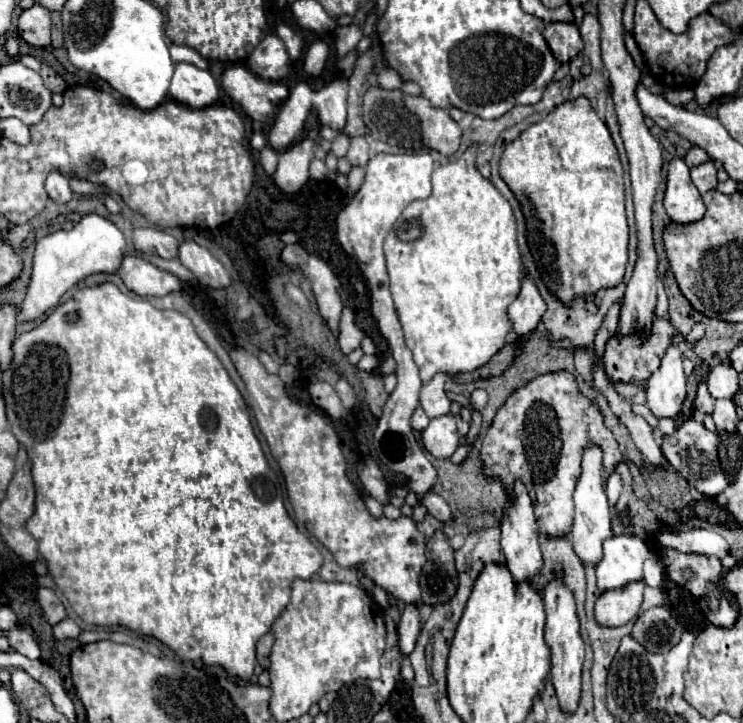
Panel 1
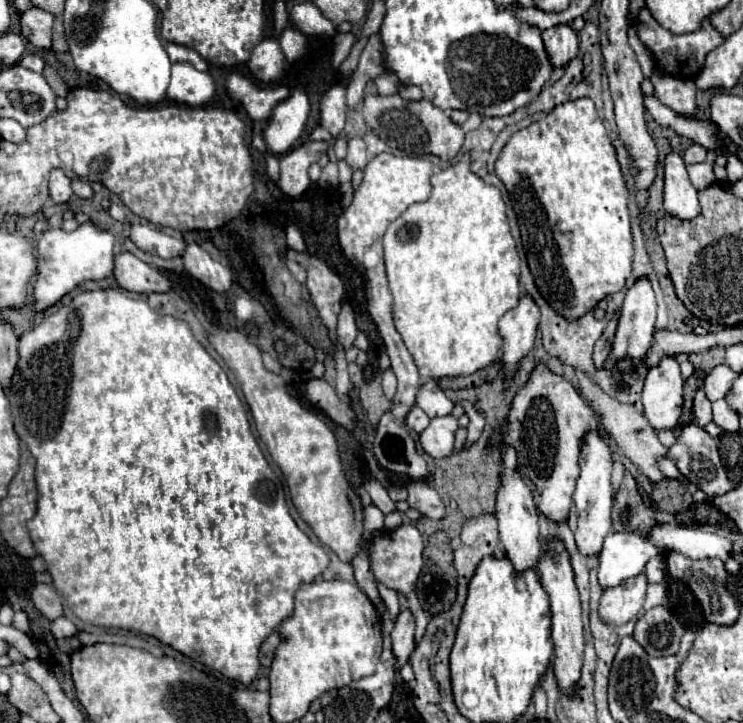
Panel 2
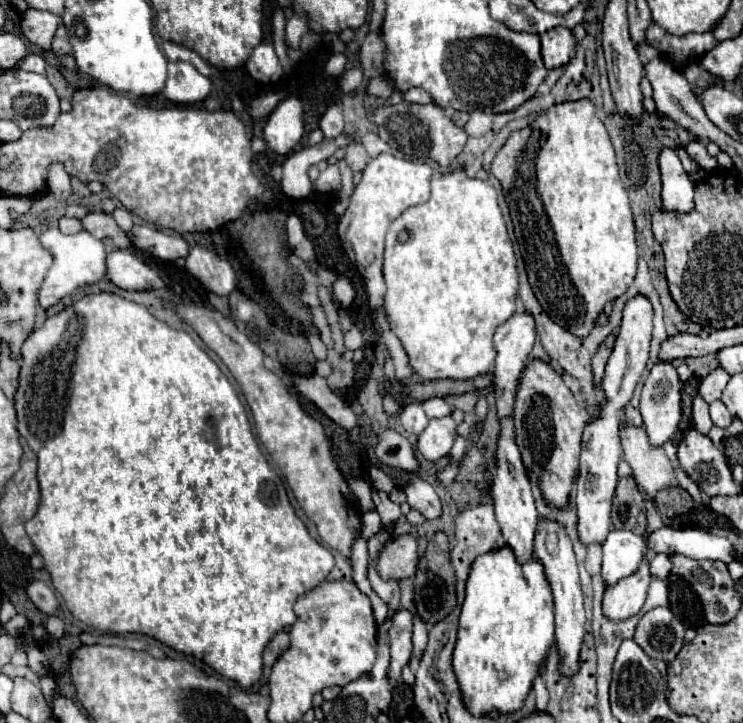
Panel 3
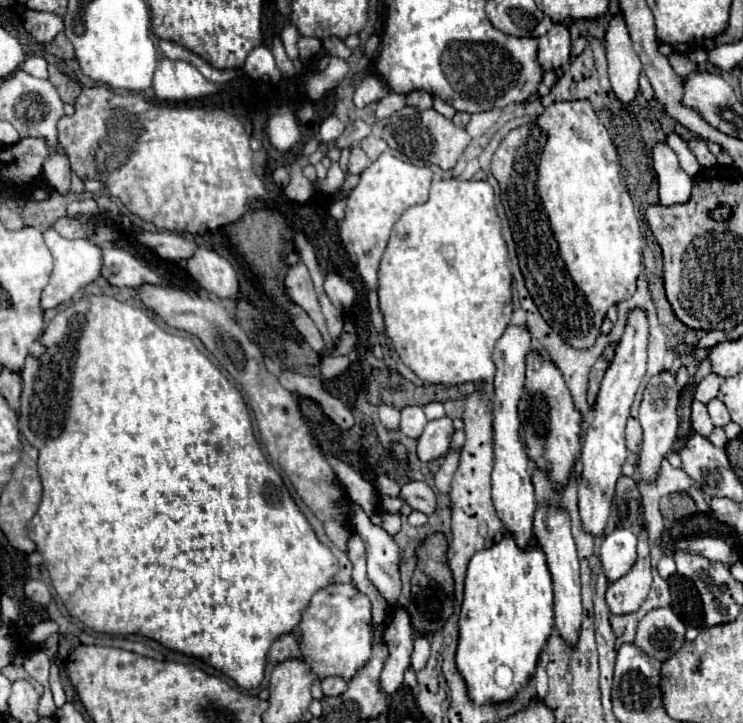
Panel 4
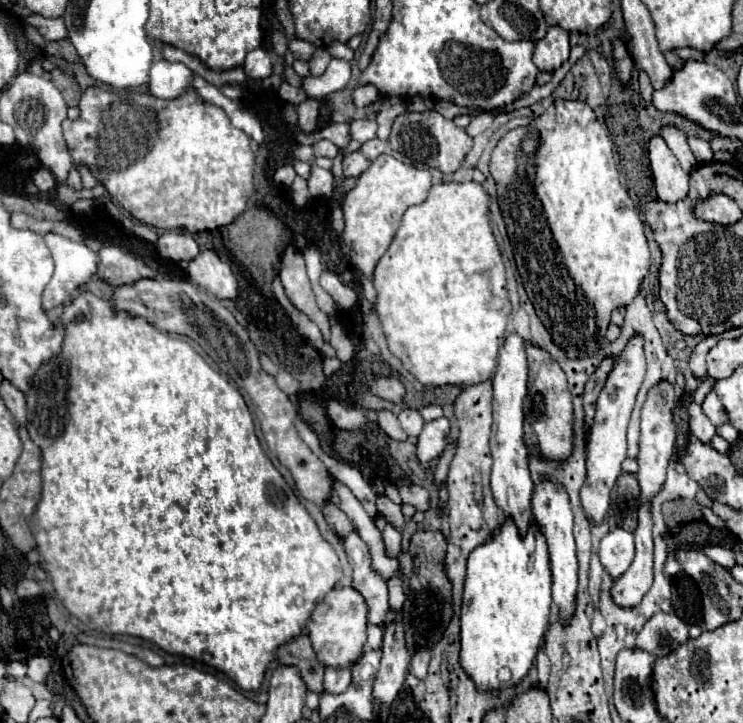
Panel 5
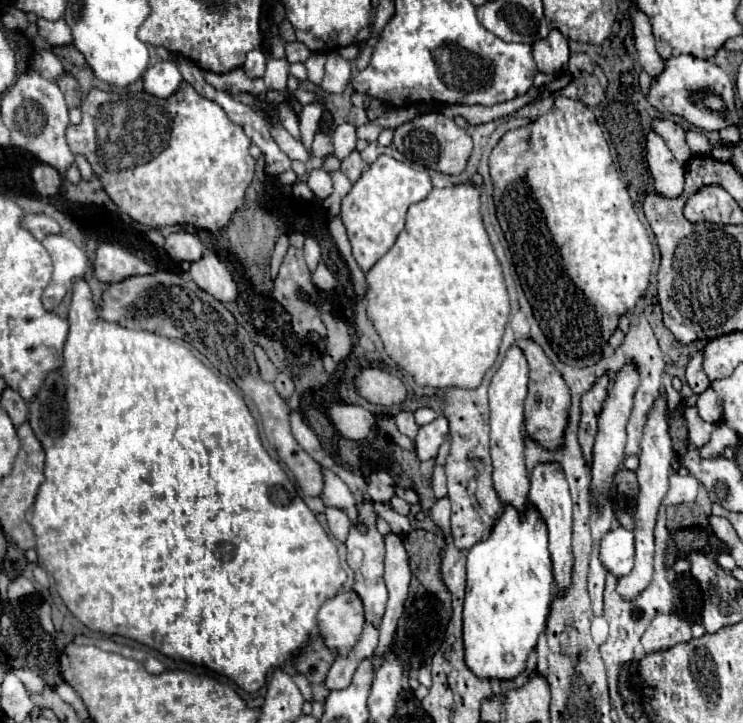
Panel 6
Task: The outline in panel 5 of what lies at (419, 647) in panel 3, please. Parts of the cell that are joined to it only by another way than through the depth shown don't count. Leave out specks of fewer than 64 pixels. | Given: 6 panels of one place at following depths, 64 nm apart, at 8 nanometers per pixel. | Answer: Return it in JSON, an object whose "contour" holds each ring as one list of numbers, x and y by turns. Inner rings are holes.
{"contour":[[418,648,412,656,412,672,416,678,424,678,428,672,428,662,430,662,430,650,428,648]]}

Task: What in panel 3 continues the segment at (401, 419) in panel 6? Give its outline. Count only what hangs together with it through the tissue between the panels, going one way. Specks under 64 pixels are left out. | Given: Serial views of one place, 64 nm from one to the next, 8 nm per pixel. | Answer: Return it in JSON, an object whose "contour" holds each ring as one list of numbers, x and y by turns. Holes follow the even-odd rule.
{"contour":[[418,402,406,404,400,412,400,418,402,418,402,426,412,434,420,434,428,424,428,418,426,418,426,414]]}

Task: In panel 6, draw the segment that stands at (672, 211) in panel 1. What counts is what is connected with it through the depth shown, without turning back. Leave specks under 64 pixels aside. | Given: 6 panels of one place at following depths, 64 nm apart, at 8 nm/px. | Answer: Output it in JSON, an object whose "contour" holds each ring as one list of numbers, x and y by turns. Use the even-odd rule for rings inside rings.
{"contour":[[650,132,646,138,646,160,658,194,676,198,684,192,684,168,656,132]]}

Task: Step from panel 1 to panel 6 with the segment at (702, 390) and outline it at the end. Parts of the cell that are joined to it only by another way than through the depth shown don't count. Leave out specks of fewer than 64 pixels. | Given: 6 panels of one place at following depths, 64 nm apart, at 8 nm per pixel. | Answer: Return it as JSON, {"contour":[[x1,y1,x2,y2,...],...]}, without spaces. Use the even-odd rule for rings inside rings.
{"contour":[[696,406,686,408,684,416,686,416,686,422,688,422,688,438,690,438,690,442,692,442,694,446,698,446,698,448,704,446,704,444,708,444,714,426,712,426,710,422,706,422,706,420,700,418]]}

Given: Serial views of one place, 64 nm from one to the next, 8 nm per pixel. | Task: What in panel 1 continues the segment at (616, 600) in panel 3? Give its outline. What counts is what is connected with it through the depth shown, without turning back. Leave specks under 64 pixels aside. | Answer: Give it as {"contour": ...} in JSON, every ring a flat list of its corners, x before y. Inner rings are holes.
{"contour":[[632,582,626,584,624,588,616,588,600,594,594,606,596,622,604,628,624,626,634,616,638,616,642,594,644,594,644,582]]}

